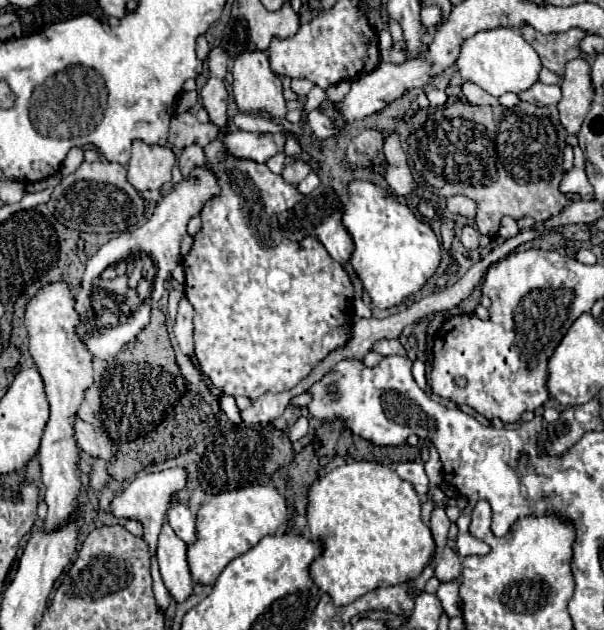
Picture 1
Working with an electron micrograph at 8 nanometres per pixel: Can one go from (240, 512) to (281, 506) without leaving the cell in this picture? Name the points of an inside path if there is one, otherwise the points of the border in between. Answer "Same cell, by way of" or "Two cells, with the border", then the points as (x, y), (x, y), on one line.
Same cell, by way of (240, 511), (259, 504)

